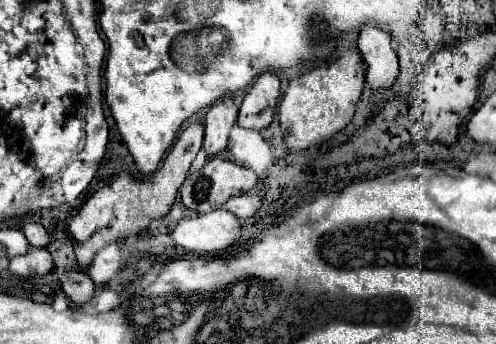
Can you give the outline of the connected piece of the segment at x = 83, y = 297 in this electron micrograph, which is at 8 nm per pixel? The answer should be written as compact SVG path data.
M70 271L62 279L62 289L76 305L84 305L92 299L96 287L94 287L94 281L84 271L78 271L78 273Z

